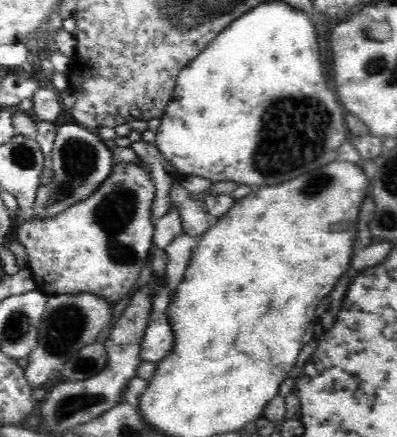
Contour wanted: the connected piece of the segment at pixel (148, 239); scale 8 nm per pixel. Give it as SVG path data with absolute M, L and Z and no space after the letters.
M128 164L124 172L110 172L110 176L84 200L80 202L74 202L74 206L70 206L68 210L62 210L58 216L52 216L52 218L36 218L33 217L22 223L17 227L16 234L18 234L18 242L25 246L28 260L28 268L31 269L34 280L36 281L37 288L45 292L47 295L58 295L58 294L68 294L70 293L80 293L80 292L93 292L102 298L105 298L109 304L117 304L119 300L122 300L130 289L134 286L140 272L144 265L150 262L151 251L153 246L153 232L154 232L154 222L151 221L151 206L153 198L155 197L155 182L151 178L150 172L142 169L136 164Z

